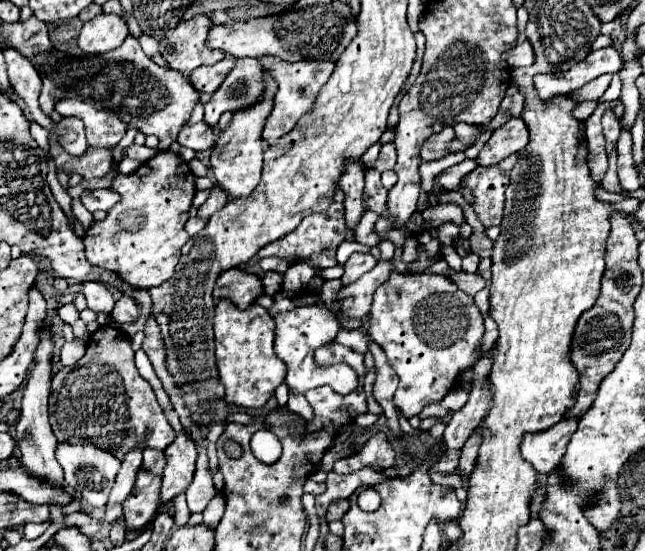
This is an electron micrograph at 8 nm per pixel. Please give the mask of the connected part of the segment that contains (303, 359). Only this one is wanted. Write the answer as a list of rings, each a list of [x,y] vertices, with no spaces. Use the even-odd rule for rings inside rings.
[[[303,290],[295,296],[281,296],[275,294],[275,306],[269,314],[275,318],[275,352],[287,364],[287,378],[291,394],[305,394],[311,388],[329,384],[339,394],[349,394],[357,388],[357,374],[347,364],[335,364],[327,368],[319,368],[313,360],[313,352],[331,342],[339,332],[339,324],[335,322],[333,314],[327,308],[313,308],[319,302],[319,294],[311,290]]]

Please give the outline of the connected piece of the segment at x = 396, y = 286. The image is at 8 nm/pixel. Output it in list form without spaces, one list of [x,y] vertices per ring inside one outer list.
[[[393,270],[389,280],[375,290],[369,334],[385,350],[387,362],[399,376],[393,402],[407,418],[419,414],[427,404],[441,402],[459,384],[461,374],[479,360],[485,332],[479,314],[473,298],[443,274],[423,274],[421,280],[415,274]]]

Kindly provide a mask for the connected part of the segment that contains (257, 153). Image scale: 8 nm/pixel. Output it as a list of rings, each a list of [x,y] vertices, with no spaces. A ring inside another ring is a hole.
[[[267,78],[265,98],[257,104],[253,104],[249,110],[241,110],[233,114],[231,126],[219,136],[213,152],[211,152],[211,172],[215,176],[217,186],[227,194],[229,200],[235,198],[247,198],[251,190],[257,186],[261,176],[261,162],[263,162],[263,146],[261,146],[261,130],[265,124],[265,118],[271,112],[273,106],[273,94],[275,94],[275,82]]]

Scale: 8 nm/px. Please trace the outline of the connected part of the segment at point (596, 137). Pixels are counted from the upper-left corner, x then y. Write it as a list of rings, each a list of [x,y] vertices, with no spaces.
[[[619,100],[601,102],[595,108],[595,112],[585,120],[587,144],[589,144],[589,168],[591,168],[591,176],[595,178],[595,182],[601,182],[603,174],[607,170],[607,152],[605,152],[605,138],[601,134],[601,116],[605,110],[615,108],[617,104],[619,104]]]

